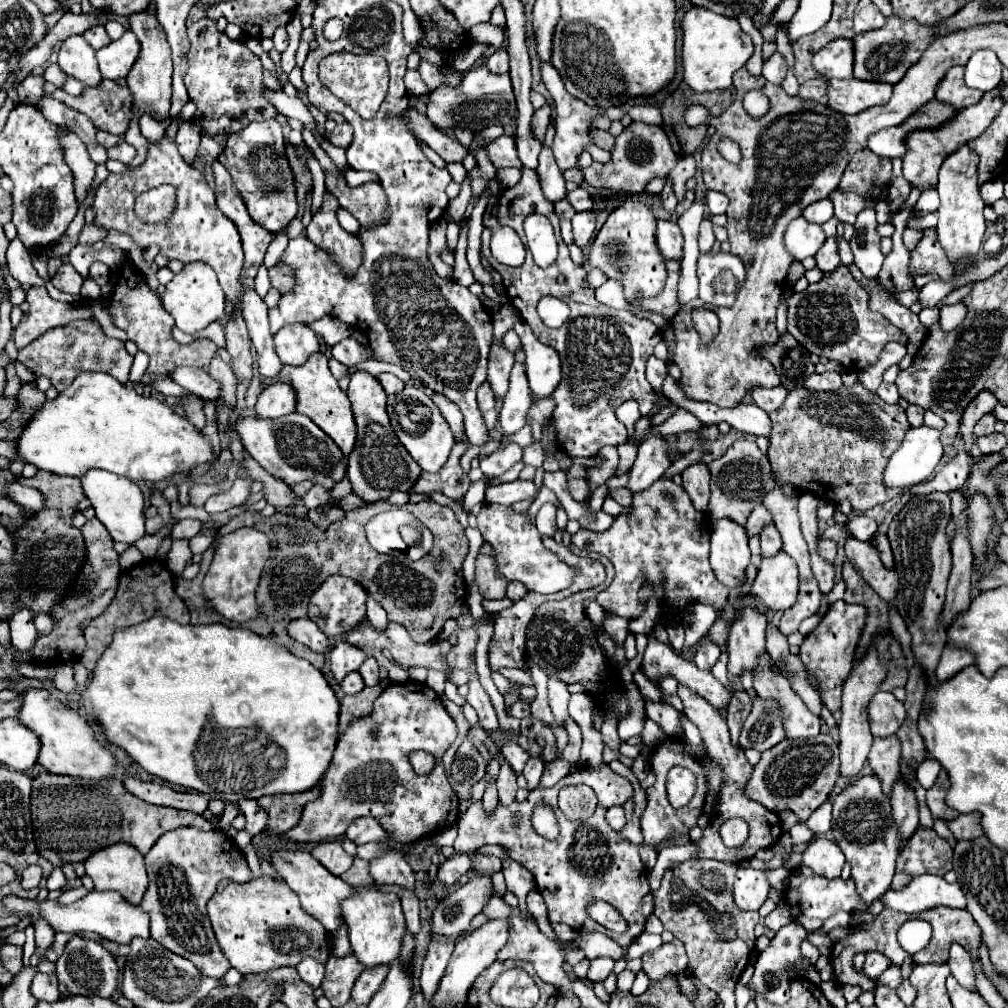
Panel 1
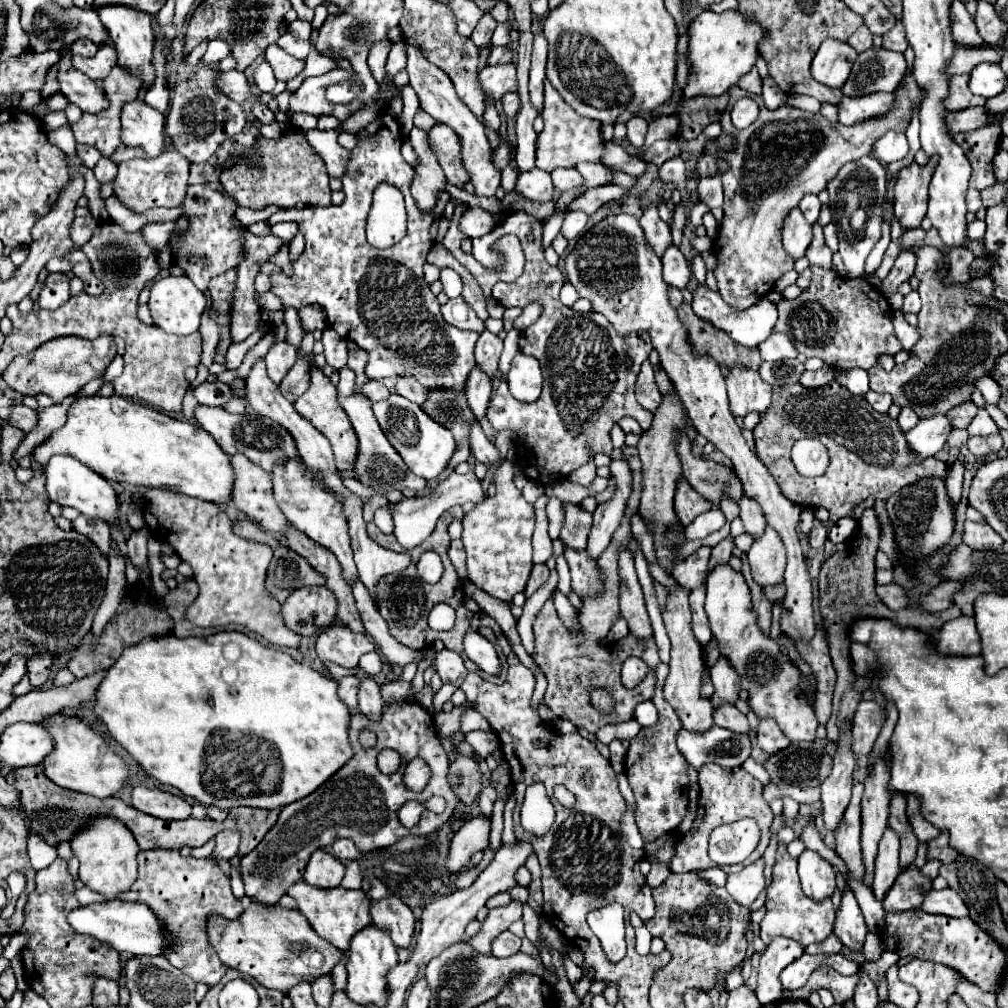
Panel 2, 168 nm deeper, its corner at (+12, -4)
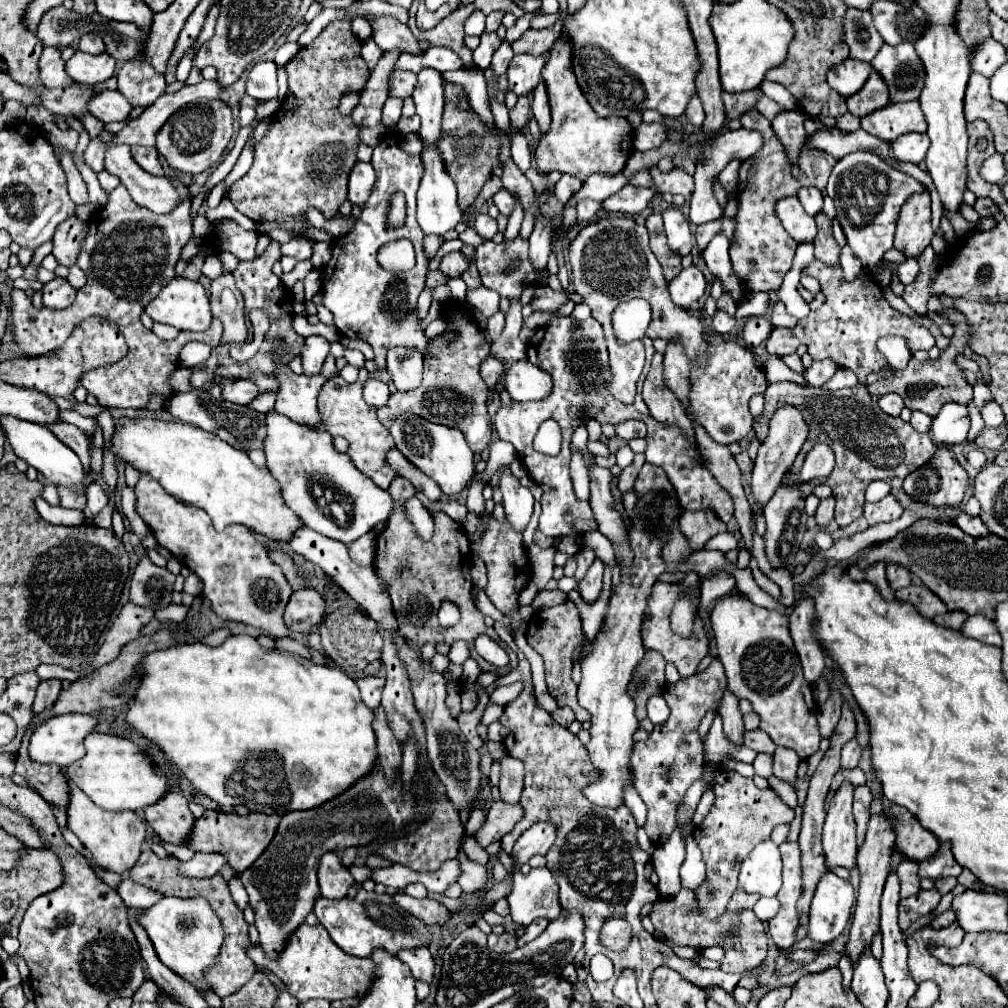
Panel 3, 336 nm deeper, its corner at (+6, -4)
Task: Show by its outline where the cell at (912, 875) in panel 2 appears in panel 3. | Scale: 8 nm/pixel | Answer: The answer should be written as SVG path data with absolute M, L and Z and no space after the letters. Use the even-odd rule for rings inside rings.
M934 890L930 892L918 892L912 898L900 900L900 926L910 926L916 918L930 914L938 902L940 902L940 894Z

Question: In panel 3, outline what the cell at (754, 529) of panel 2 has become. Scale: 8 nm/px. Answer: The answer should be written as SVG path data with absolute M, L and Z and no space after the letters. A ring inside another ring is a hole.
M780 406L770 422L770 430L766 440L760 444L758 448L758 456L754 460L754 470L752 470L752 500L756 500L756 508L762 508L772 494L776 492L776 488L782 482L784 472L790 470L794 458L798 456L800 448L804 446L804 442L808 440L808 424L802 416L802 412L798 408L792 406Z

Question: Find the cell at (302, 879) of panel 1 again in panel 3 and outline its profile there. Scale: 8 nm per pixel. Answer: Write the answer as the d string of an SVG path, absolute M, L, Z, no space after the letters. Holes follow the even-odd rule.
M364 888L358 890L354 900L342 898L342 900L328 900L318 898L314 904L314 914L318 916L320 924L328 930L330 938L350 956L358 958L370 958L376 948L384 948L388 954L396 956L404 948L418 948L418 946L430 946L432 932L428 926L414 918L410 912L402 910L396 902L392 908L392 896L390 894L376 894L366 892Z

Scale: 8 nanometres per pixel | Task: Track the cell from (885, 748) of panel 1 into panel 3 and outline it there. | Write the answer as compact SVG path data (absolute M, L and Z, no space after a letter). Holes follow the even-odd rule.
M876 814L870 818L868 822L868 830L866 830L866 840L858 852L858 870L860 870L860 890L858 890L858 902L856 902L856 912L852 918L852 926L850 926L850 936L846 942L846 950L844 956L850 958L852 964L856 964L856 960L860 960L860 952L864 952L864 948L870 950L874 936L880 930L880 896L884 890L884 882L886 876L890 872L890 860L892 860L892 844L894 844L894 832L890 822L886 820L884 814Z

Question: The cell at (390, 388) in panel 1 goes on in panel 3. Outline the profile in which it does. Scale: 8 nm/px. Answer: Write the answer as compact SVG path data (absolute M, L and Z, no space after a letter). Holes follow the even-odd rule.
M368 378L366 384L364 384L364 400L376 408L384 406L388 402L388 396L390 396L390 390L388 390L388 384L382 382L382 380L376 380L376 378Z

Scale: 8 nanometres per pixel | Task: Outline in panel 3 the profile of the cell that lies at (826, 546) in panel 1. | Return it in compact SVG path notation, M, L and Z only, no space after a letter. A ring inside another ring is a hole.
M834 496L820 500L818 510L816 510L816 514L814 514L814 516L816 516L816 524L818 524L818 526L826 526L826 524L834 518L834 504L836 504Z

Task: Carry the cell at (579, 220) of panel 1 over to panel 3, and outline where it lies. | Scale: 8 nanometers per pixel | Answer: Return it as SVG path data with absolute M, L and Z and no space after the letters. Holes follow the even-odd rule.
M578 200L576 208L578 208L578 222L590 222L600 212L602 204L596 200Z

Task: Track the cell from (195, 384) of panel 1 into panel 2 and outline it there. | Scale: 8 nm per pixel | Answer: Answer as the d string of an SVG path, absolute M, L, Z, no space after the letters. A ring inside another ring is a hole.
M206 380L198 386L194 386L192 394L200 404L206 404L206 406L222 406L232 398L230 386L224 382L218 382L218 380L214 380L214 382Z

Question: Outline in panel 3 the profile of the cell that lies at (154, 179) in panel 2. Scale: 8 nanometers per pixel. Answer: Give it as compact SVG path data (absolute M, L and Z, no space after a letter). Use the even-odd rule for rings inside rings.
M170 178L170 182L186 196L184 202L170 214L154 214L148 208L138 206L122 184L110 192L108 204L100 210L100 216L94 214L90 218L88 234L78 254L78 266L86 272L88 282L78 290L76 300L66 310L50 310L46 306L36 310L32 300L22 290L12 292L12 326L16 342L26 356L46 356L56 352L72 330L92 314L110 318L118 324L126 338L128 354L116 366L98 368L80 378L80 386L96 396L102 406L142 408L152 392L158 392L164 400L168 400L174 394L168 380L178 368L178 354L182 346L190 340L198 340L216 348L222 338L224 328L216 318L206 332L180 332L180 336L170 342L160 340L140 322L142 306L152 302L164 284L176 276L174 268L180 258L180 250L192 238L190 192L178 178Z

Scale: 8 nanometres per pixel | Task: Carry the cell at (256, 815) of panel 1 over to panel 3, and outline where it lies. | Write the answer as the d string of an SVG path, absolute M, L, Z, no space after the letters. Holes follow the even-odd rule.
M196 852L192 860L180 862L178 872L180 872L180 876L188 876L188 878L212 878L224 866L226 866L226 858L222 854Z

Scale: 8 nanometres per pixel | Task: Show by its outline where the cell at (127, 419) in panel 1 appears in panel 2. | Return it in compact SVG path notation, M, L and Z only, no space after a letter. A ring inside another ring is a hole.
M112 394L108 398L104 396L74 398L72 404L68 406L66 424L56 432L52 432L42 444L34 448L32 460L44 468L46 460L50 460L50 456L54 454L70 454L88 468L92 468L94 472L98 472L100 476L104 476L106 480L126 482L140 488L166 488L208 502L226 502L230 500L230 492L232 492L230 456L222 452L222 448L214 442L214 438L208 436L206 430L186 420L170 418L146 404L132 402L118 394Z

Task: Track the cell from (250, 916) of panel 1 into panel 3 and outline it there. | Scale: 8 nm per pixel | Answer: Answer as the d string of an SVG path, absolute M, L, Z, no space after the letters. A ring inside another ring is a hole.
M302 924L282 950L282 954L276 960L268 960L260 946L250 946L248 956L254 960L254 964L262 964L272 974L284 980L290 994L296 996L300 1002L310 998L326 998L326 1000L344 1000L344 998L364 998L372 982L376 980L376 964L372 958L356 958L340 950L328 936L328 932L322 926L308 926Z

